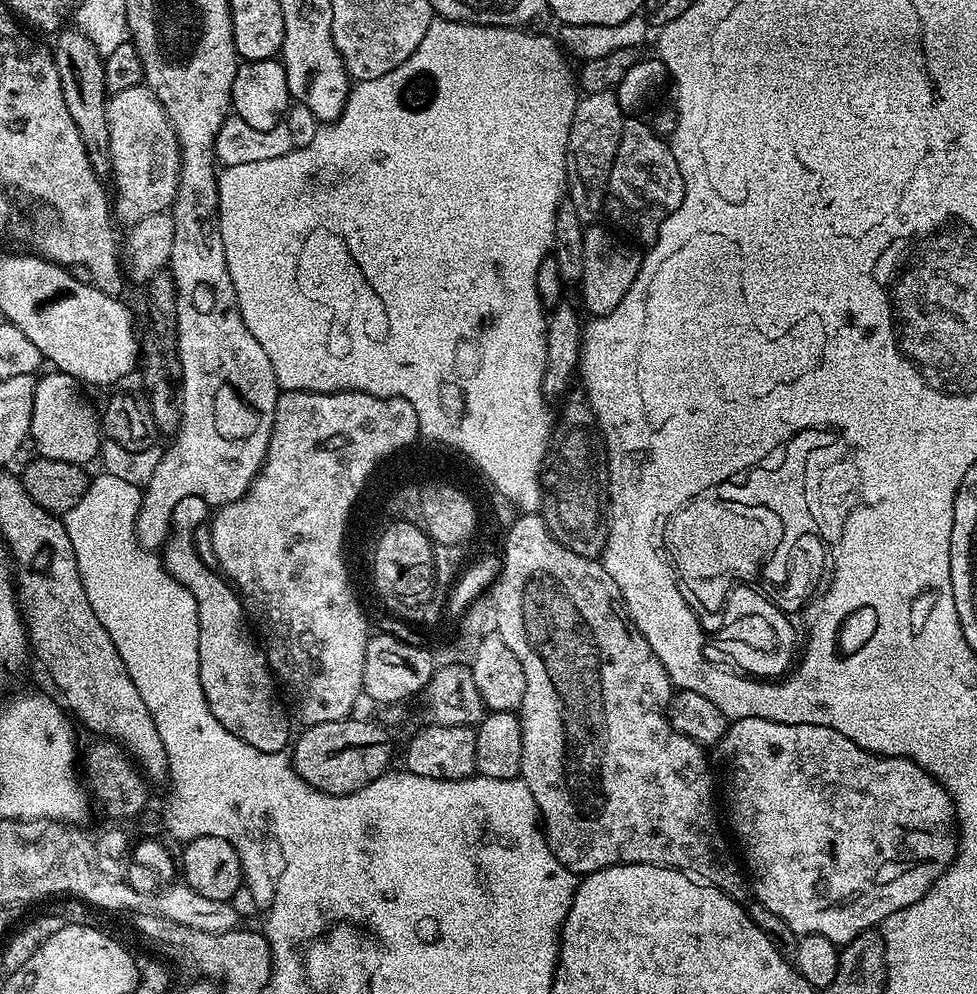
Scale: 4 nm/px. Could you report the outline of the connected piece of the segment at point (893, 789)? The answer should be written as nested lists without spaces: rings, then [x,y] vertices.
[[[766,718],[732,720],[726,734],[720,739],[718,751],[720,764],[724,767],[722,800],[728,803],[728,816],[732,819],[731,835],[740,839],[739,851],[750,877],[751,895],[755,903],[766,906],[766,910],[774,910],[774,914],[778,914],[778,918],[782,918],[782,922],[786,922],[790,930],[800,936],[822,934],[822,938],[830,938],[830,942],[838,946],[849,944],[859,932],[883,925],[884,919],[890,914],[918,902],[918,898],[926,895],[936,879],[952,867],[958,847],[957,810],[952,803],[952,795],[925,768],[913,760],[907,760],[905,756],[880,756],[877,752],[868,752],[850,742],[846,734],[826,726],[783,724],[770,722]]]

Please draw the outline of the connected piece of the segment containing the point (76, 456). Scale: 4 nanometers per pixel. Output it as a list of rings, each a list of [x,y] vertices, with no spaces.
[[[48,370],[44,377],[36,380],[36,388],[32,392],[32,431],[31,443],[36,443],[36,448],[45,460],[61,460],[87,465],[87,460],[95,461],[102,443],[101,417],[97,409],[92,409],[92,404],[80,393],[81,381],[75,380],[70,374]]]

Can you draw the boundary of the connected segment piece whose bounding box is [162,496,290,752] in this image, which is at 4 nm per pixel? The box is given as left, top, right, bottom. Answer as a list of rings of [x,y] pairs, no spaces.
[[[182,498],[172,511],[172,527],[162,549],[165,570],[186,586],[194,594],[194,602],[198,602],[198,674],[202,694],[206,694],[214,718],[230,734],[242,738],[254,750],[284,752],[290,744],[288,712],[276,693],[278,681],[268,665],[265,649],[248,629],[246,605],[235,587],[215,567],[208,568],[207,562],[196,553],[196,536],[192,532],[203,524],[205,527],[209,516],[206,498]]]

